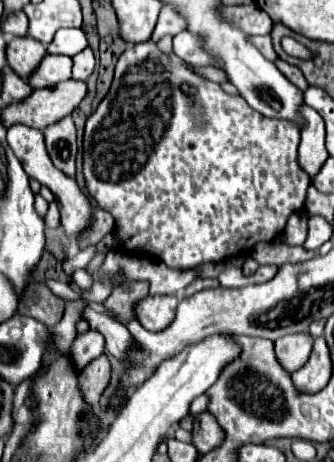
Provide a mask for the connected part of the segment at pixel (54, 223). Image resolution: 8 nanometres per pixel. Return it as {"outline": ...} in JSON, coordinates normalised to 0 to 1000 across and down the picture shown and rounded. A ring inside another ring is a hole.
{"outline":[[[156,435],[147,442],[144,461],[138,463],[132,478],[135,489],[147,494],[168,494],[180,487],[180,457],[165,435]]]}

